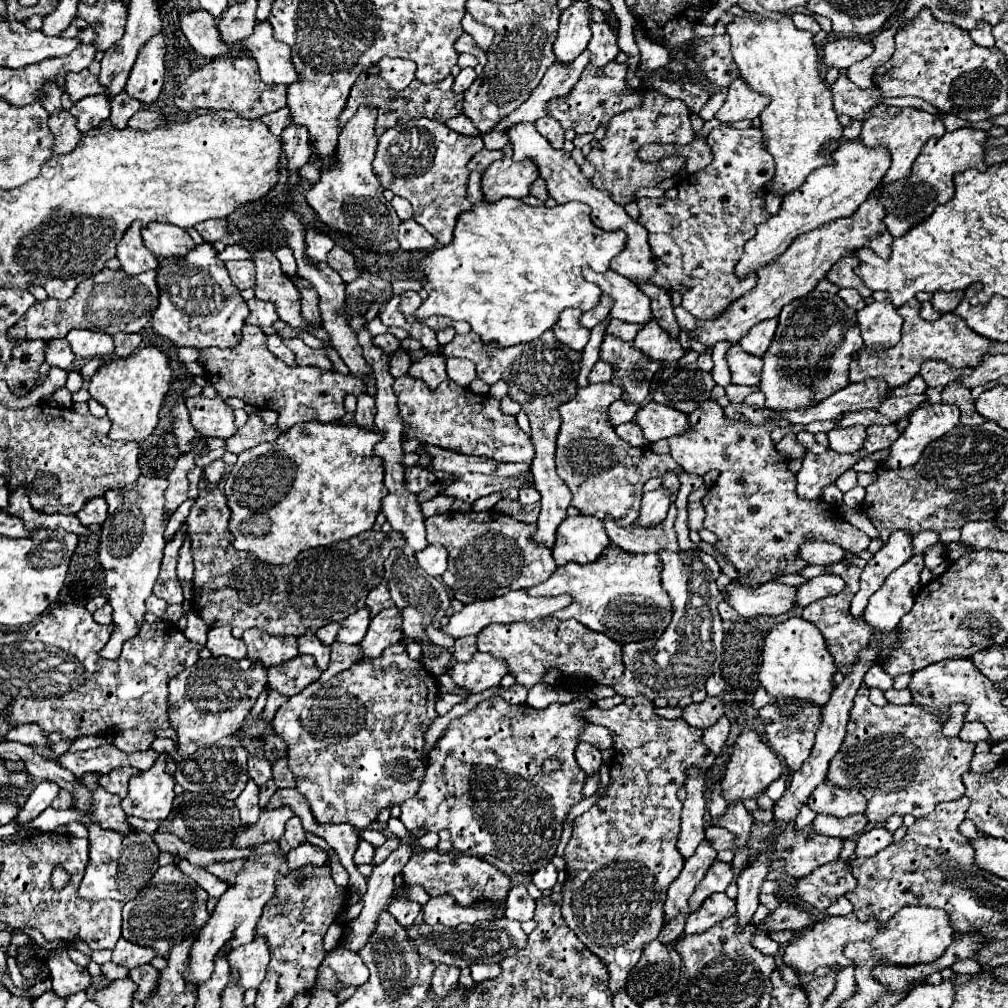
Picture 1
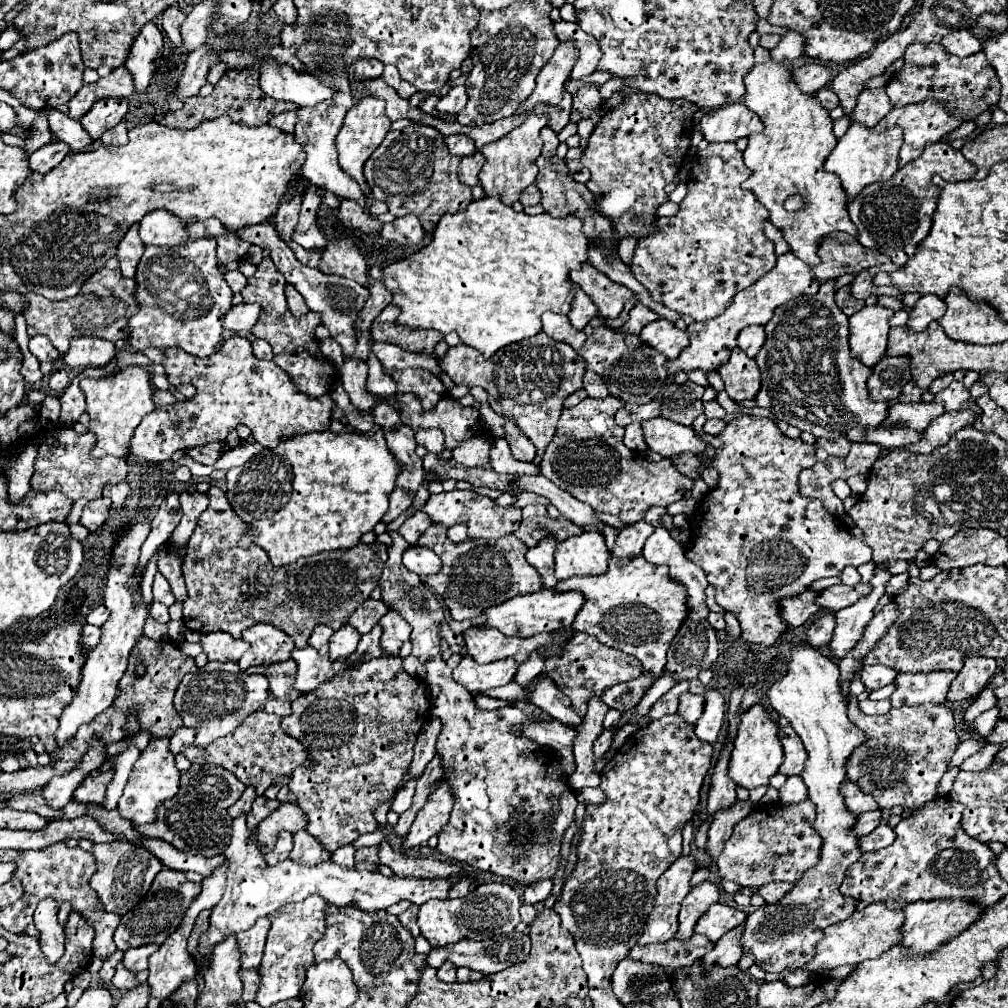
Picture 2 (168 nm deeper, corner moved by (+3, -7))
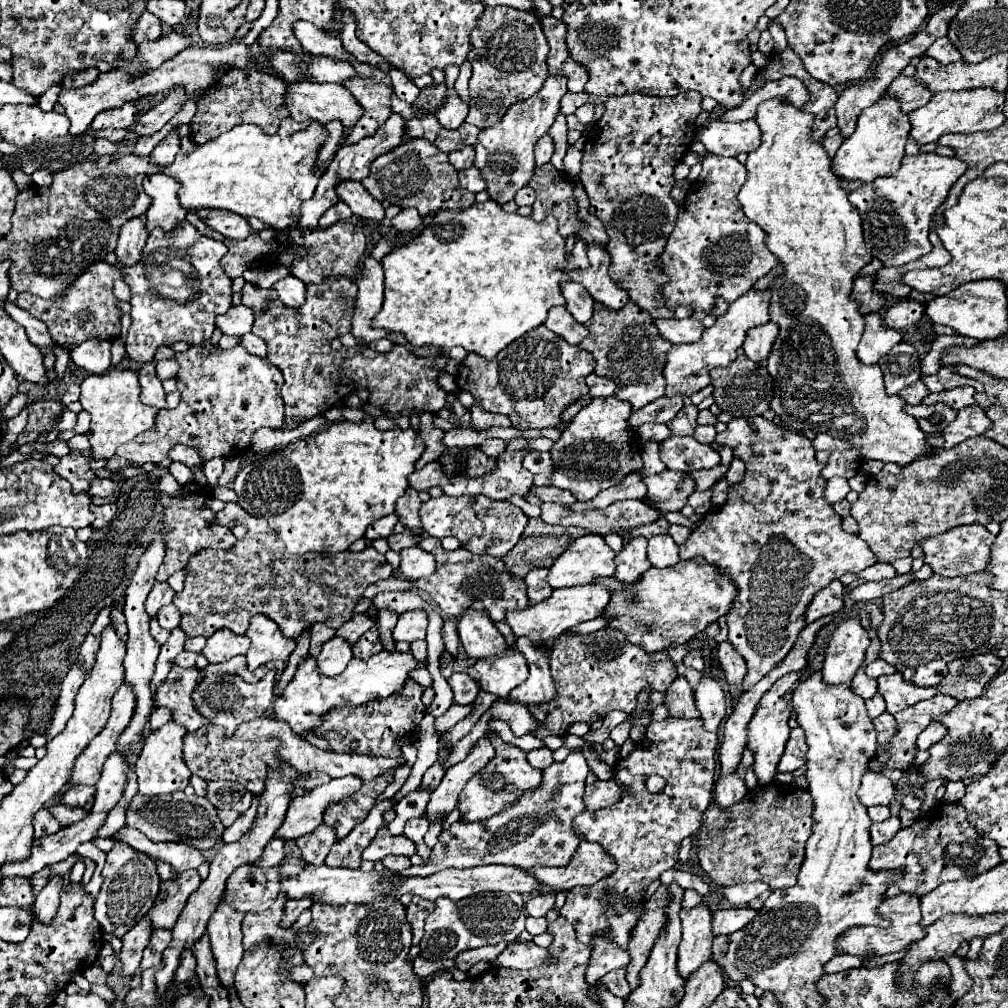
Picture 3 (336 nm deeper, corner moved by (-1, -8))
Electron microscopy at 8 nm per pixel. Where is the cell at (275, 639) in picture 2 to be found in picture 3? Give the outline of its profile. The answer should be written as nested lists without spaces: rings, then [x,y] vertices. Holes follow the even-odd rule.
[[[255,615],[245,635],[251,639],[251,647],[247,651],[249,671],[255,671],[259,665],[273,659],[287,661],[293,653],[293,647],[297,645],[293,639],[281,635],[277,623],[265,615]]]

